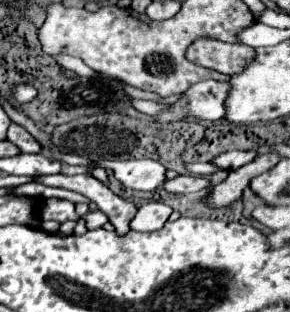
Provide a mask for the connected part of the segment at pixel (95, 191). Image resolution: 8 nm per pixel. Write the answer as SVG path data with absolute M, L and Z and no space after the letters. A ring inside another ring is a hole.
M38 175L34 177L34 183L42 183L48 187L64 187L76 193L82 193L84 197L88 197L90 201L96 203L96 207L100 211L104 211L110 219L110 223L114 225L115 231L124 233L130 229L130 219L136 215L138 207L132 201L126 201L122 197L118 197L116 193L112 193L104 183L100 183L98 179L94 179L92 175Z

